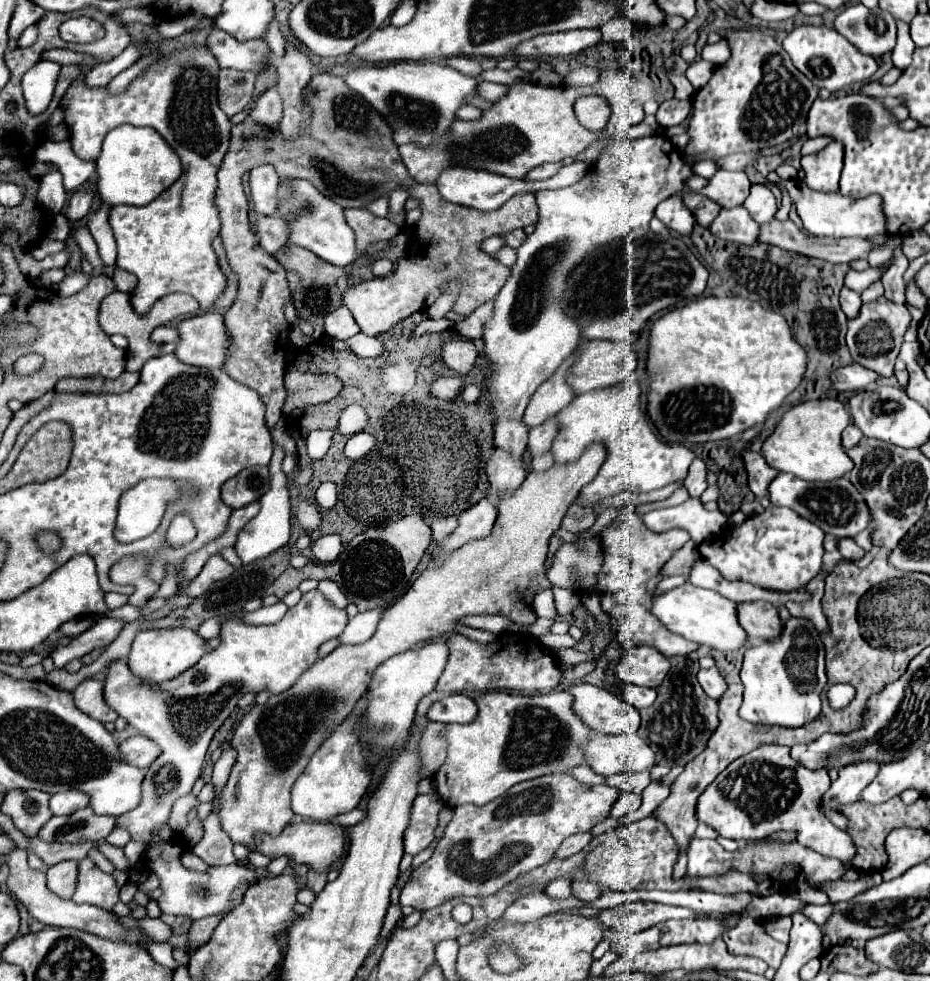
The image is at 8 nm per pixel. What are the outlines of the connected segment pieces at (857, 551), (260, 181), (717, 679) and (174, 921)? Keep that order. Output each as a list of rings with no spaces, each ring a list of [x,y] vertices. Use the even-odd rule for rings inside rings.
[[[839,538],[839,552],[845,560],[857,560],[857,558],[863,558],[863,548],[859,548],[855,544],[853,538]]]
[[[259,166],[249,172],[251,204],[257,214],[271,216],[277,212],[277,186],[279,176],[271,166]]]
[[[715,666],[709,670],[699,670],[697,680],[699,680],[701,688],[705,690],[705,694],[715,700],[719,700],[723,696],[723,692],[727,692],[727,682]]]
[[[161,916],[161,920],[163,922],[167,922],[173,930],[175,930],[175,934],[183,934],[183,932],[189,932],[189,928],[191,928],[191,918],[187,918],[187,916]]]

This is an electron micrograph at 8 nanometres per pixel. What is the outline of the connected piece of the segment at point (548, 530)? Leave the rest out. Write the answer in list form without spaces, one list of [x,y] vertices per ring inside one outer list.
[[[595,444],[595,448],[587,448],[587,452],[575,462],[575,464],[553,464],[549,472],[531,472],[525,482],[521,484],[519,492],[515,496],[505,496],[503,504],[499,504],[499,516],[489,536],[471,540],[459,550],[455,550],[441,568],[437,570],[425,570],[411,588],[383,612],[383,618],[375,630],[375,634],[355,646],[339,646],[329,656],[319,658],[307,672],[299,676],[299,680],[287,690],[277,696],[271,696],[265,706],[253,706],[251,712],[247,712],[237,726],[231,746],[237,750],[237,762],[229,774],[227,784],[223,786],[219,794],[219,818],[221,828],[229,834],[229,838],[235,844],[243,844],[249,848],[249,852],[255,852],[255,836],[257,834],[269,834],[279,836],[281,830],[289,824],[293,818],[293,810],[289,808],[291,800],[291,788],[295,780],[303,774],[305,766],[309,764],[311,756],[317,752],[317,748],[325,742],[325,738],[333,732],[331,726],[339,726],[353,710],[355,702],[367,692],[369,682],[375,674],[375,670],[391,656],[405,652],[429,638],[437,638],[449,630],[455,630],[473,641],[481,644],[490,644],[497,640],[497,636],[481,629],[467,626],[457,626],[455,622],[461,616],[469,614],[499,614],[519,624],[533,624],[533,596],[539,590],[551,588],[547,580],[547,542],[553,536],[553,532],[561,526],[563,516],[567,514],[569,506],[575,502],[577,494],[583,486],[587,486],[599,472],[601,464],[605,460],[603,448]]]

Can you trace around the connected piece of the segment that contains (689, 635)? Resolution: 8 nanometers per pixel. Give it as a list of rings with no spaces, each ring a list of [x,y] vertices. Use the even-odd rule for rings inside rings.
[[[683,584],[673,590],[661,592],[659,596],[653,598],[651,610],[649,610],[659,622],[669,630],[675,632],[687,640],[693,640],[697,644],[705,644],[715,650],[737,650],[745,644],[747,634],[737,622],[735,614],[735,602],[727,600],[719,592],[705,590],[693,584]]]

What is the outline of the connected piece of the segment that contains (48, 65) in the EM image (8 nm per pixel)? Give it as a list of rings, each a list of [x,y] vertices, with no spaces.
[[[41,60],[39,66],[33,66],[23,76],[23,94],[29,114],[39,116],[41,112],[47,110],[53,98],[57,76],[59,76],[59,64],[51,60]]]

